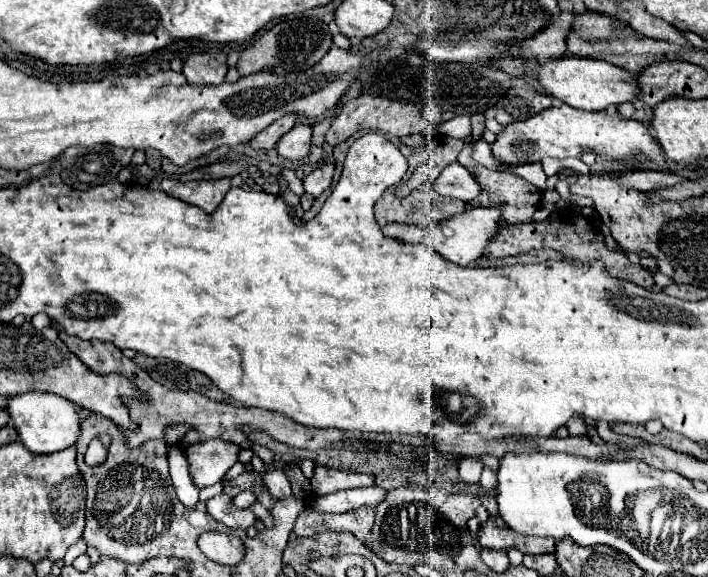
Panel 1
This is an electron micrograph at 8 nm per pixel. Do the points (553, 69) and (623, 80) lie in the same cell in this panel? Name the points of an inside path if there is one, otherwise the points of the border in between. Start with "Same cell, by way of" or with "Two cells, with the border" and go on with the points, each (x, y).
Same cell, by way of (590, 71)

